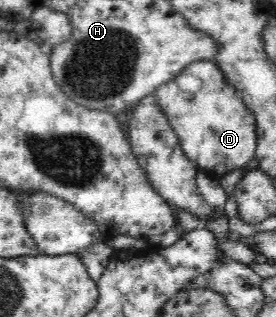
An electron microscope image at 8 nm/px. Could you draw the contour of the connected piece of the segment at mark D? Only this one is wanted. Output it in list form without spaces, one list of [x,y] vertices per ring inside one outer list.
[[[213,60],[195,61],[189,63],[182,71],[182,75],[194,75],[202,80],[201,88],[197,91],[183,91],[178,83],[171,79],[158,87],[153,93],[157,104],[168,118],[172,129],[178,136],[185,156],[197,166],[198,170],[205,171],[212,178],[221,179],[228,172],[241,169],[255,158],[257,148],[257,123],[254,114],[248,111],[245,103],[237,94],[235,87],[227,82],[220,67]]]

